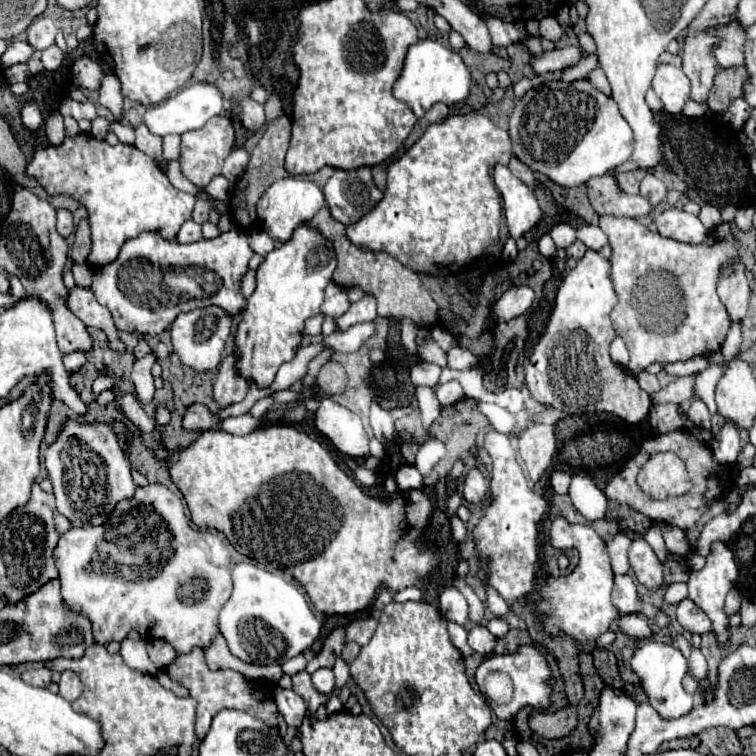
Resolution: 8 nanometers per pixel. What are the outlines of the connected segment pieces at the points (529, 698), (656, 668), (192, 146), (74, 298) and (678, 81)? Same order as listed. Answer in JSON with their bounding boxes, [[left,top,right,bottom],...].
[[476,646,552,720],[630,642,692,718],[180,118,234,188],[66,286,126,354],[652,64,690,114]]

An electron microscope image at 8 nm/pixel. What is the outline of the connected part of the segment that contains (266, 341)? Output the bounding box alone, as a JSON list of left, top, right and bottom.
[236,222,336,388]

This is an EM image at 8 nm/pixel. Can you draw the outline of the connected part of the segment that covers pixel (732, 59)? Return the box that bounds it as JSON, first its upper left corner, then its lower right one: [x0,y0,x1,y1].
[706,18,746,70]

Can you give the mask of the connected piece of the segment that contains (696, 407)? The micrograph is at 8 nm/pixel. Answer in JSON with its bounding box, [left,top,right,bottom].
[688,400,710,430]

